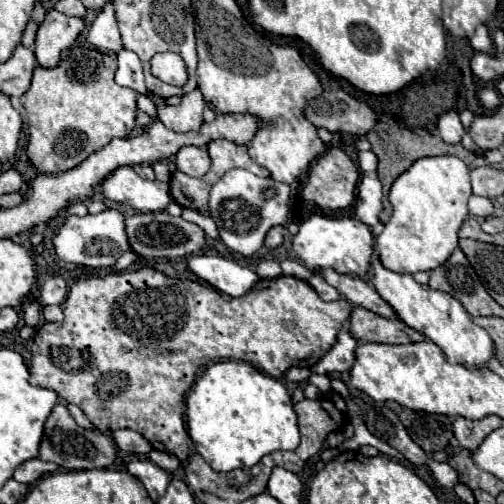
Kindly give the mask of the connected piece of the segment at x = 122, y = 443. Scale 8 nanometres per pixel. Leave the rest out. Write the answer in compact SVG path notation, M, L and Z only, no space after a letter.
M118 429L112 433L112 439L118 449L126 453L136 453L136 455L146 455L152 451L152 445L136 431L132 429Z

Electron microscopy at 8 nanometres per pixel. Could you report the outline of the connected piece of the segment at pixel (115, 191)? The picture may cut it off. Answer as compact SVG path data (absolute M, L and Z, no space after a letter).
M132 167L114 169L102 183L102 195L114 203L128 203L128 207L148 213L162 211L172 201L168 185L158 181L146 181L136 175Z

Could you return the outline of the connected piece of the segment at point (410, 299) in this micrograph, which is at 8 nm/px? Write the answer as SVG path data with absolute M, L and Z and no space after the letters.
M376 253L370 257L370 273L372 273L372 285L380 293L380 297L394 307L396 315L406 325L410 325L412 329L424 333L430 341L434 341L444 351L448 361L464 363L468 367L484 367L484 363L494 353L492 339L482 327L472 323L472 317L450 293L442 293L428 285L420 285L414 281L412 275L386 269Z

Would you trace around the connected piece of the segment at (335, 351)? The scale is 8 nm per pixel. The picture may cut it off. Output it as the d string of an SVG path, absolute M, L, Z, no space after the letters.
M340 331L336 337L336 345L312 367L312 371L324 373L324 375L346 373L352 367L356 345L358 341L352 337L350 331Z

